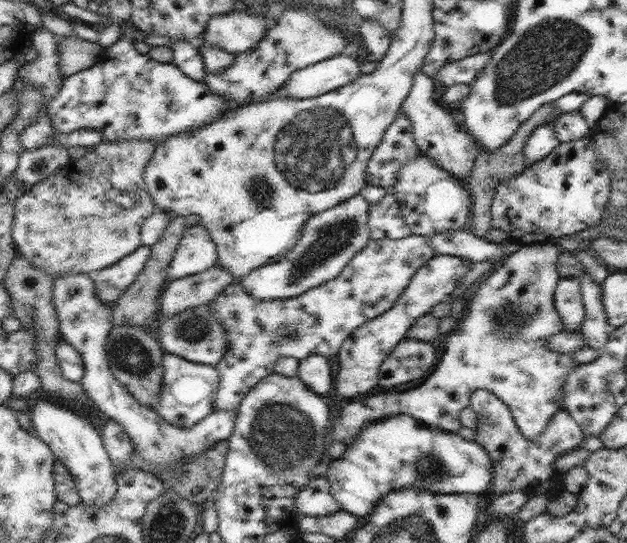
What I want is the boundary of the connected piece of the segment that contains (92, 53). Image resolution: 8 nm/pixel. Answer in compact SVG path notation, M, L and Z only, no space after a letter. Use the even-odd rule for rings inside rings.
M69 36L59 41L59 69L65 77L87 70L99 60L103 47L99 43Z

